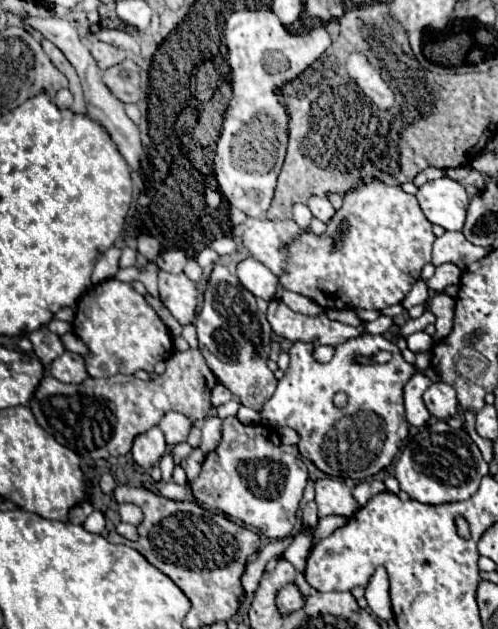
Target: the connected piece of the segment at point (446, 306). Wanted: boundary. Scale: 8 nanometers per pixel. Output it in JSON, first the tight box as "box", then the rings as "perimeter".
{"box":[430,294,454,342],"perimeter":[[[436,294],[430,302],[430,312],[436,316],[436,334],[432,338],[434,342],[440,342],[450,334],[454,326],[454,298],[446,294]]]}

